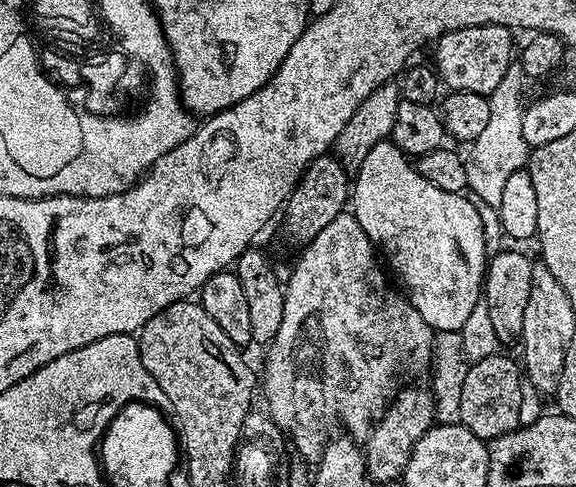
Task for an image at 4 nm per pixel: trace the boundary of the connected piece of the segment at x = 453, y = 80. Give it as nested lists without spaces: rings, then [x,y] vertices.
[[[484,24],[471,26],[467,30],[451,30],[435,42],[437,64],[435,71],[444,87],[454,92],[470,92],[488,96],[495,86],[502,81],[503,74],[515,61],[513,50],[514,33],[503,26]]]

